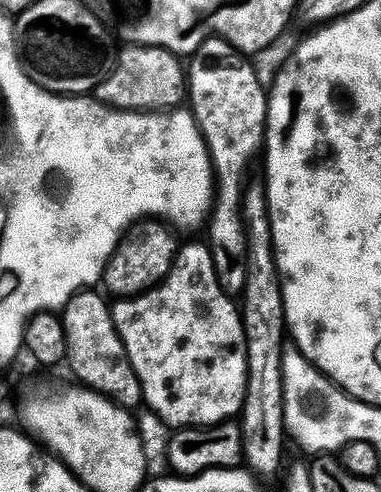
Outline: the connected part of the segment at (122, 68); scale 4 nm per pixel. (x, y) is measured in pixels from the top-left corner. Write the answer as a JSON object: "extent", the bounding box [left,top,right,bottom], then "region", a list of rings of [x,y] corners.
{"extent":[96,45,188,113],"region":[[[130,45],[125,50],[126,52],[119,57],[114,72],[110,71],[96,88],[99,103],[120,111],[169,113],[181,108],[187,102],[188,75],[179,56],[166,50],[165,47]]]}

